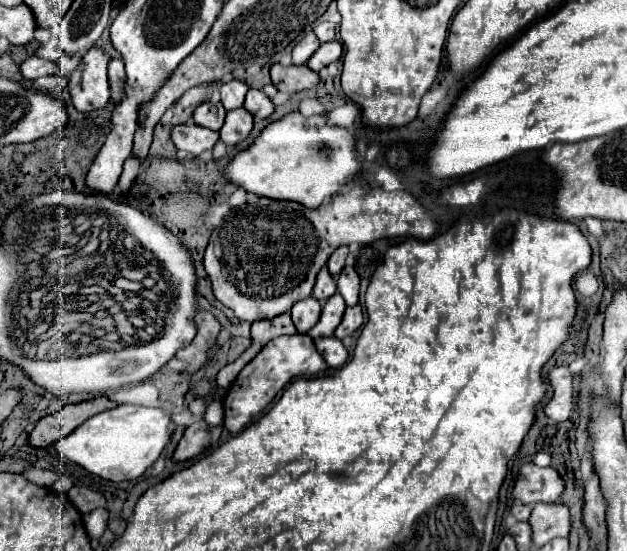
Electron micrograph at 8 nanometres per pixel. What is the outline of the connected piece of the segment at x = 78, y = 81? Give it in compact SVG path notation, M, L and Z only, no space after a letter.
M91 47L81 65L69 77L69 93L77 111L95 111L107 107L111 99L107 65L111 57L105 55L99 47Z

